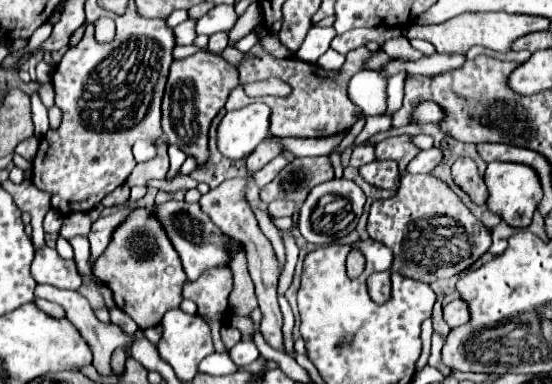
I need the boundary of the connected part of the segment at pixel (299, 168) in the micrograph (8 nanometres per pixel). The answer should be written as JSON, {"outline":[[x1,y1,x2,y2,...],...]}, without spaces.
{"outline":[[328,156,316,158,294,158,286,164,280,174,260,190,260,200,270,204,272,200,294,200,296,204,304,202,304,196,326,180,334,178,334,168]]}

